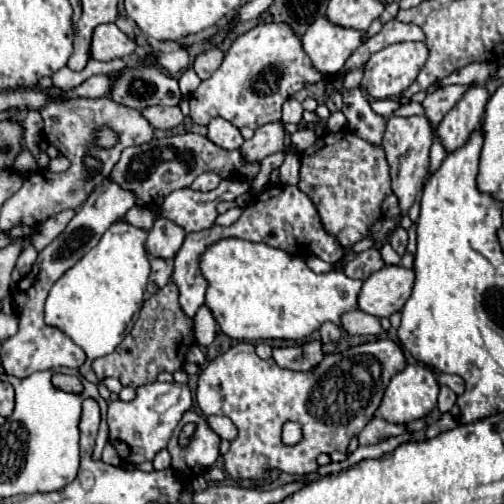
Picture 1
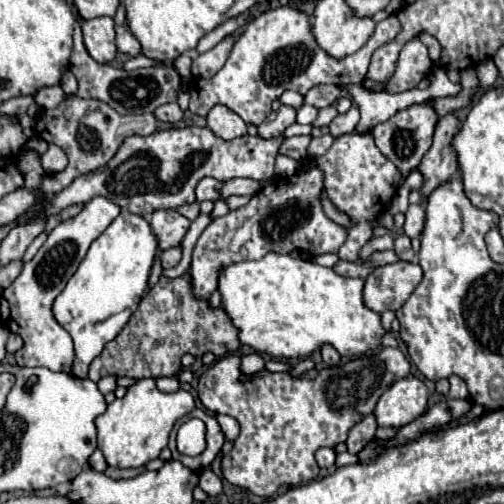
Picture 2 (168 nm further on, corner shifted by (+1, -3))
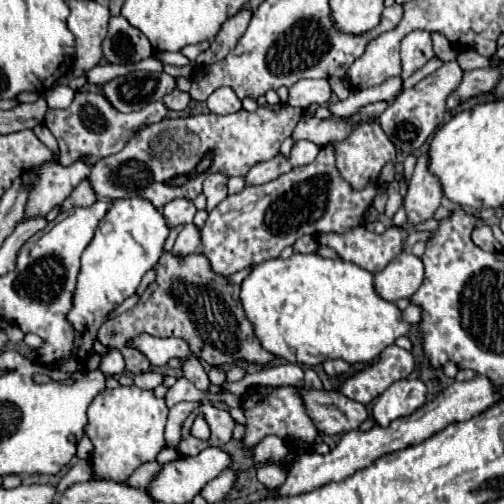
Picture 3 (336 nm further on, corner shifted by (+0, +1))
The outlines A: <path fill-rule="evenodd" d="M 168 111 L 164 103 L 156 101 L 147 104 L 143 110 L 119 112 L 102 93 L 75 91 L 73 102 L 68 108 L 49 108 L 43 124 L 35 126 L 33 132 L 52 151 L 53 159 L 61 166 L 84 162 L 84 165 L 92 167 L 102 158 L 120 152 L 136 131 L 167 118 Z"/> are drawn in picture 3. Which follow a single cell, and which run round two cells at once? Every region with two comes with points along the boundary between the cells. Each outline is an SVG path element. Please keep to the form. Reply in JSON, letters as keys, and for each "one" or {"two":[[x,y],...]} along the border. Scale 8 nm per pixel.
{"A":{"two":[[42,124],[57,142],[59,150],[58,160]]}}

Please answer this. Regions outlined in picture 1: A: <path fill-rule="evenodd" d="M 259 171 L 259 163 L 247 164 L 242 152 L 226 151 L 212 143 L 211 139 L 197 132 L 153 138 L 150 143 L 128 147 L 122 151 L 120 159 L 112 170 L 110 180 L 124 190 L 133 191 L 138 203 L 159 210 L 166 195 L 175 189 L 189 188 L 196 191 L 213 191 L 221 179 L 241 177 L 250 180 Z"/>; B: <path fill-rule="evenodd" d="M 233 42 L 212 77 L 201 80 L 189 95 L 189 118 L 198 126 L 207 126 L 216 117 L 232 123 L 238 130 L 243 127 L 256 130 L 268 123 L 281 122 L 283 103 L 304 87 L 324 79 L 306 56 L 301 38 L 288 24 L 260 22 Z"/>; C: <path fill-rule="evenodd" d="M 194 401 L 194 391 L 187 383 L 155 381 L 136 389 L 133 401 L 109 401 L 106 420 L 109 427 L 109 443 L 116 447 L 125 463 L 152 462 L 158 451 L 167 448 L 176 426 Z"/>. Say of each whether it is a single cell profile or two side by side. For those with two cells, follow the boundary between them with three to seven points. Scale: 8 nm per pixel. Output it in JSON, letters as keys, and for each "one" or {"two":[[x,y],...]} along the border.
{"A":{"two":[[221,178],[215,172],[202,172],[189,187]]},"B":"one","C":"one"}

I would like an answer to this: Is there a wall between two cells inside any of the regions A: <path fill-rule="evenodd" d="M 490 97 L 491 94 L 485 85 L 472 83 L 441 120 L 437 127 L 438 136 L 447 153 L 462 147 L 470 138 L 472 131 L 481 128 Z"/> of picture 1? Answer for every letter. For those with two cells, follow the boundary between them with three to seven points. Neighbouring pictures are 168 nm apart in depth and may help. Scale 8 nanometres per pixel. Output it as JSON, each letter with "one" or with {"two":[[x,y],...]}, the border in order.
{"A":"one"}

